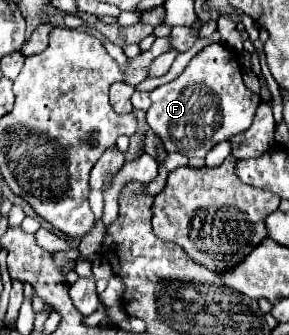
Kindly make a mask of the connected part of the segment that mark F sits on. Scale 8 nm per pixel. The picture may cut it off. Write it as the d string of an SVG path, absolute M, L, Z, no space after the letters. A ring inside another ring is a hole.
M221 42L205 46L181 76L151 92L151 108L147 110L147 124L161 138L167 152L181 152L183 156L205 158L207 152L233 134L247 130L253 124L255 110L261 102L259 94L245 88L237 66L237 54Z

